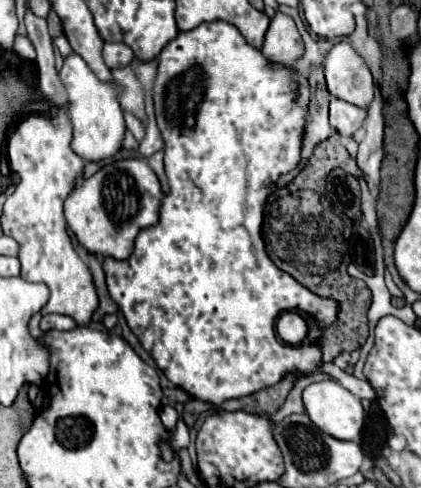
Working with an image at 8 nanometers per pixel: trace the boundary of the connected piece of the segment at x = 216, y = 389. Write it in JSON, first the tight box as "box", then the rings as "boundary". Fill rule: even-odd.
{"box":[101,21,375,405],"boundary":[[[225,21],[201,23],[199,27],[195,27],[191,31],[181,31],[175,39],[171,39],[163,47],[161,55],[159,55],[159,71],[157,71],[155,85],[153,85],[153,101],[155,101],[157,127],[159,127],[163,143],[165,143],[163,149],[165,149],[165,173],[167,173],[167,181],[169,181],[169,193],[161,201],[159,221],[147,229],[141,229],[139,235],[135,237],[135,247],[133,247],[133,253],[129,255],[129,259],[117,261],[113,257],[101,257],[101,263],[103,263],[105,279],[107,279],[109,295],[123,311],[129,329],[141,341],[143,349],[151,353],[157,367],[165,373],[165,377],[171,383],[175,383],[177,387],[183,387],[185,391],[189,391],[189,395],[195,399],[219,405],[227,399],[253,395],[265,387],[275,385],[289,373],[299,373],[299,375],[306,376],[311,373],[319,373],[319,371],[333,377],[335,381],[339,381],[355,397],[367,399],[367,401],[375,399],[375,391],[367,381],[361,381],[361,379],[345,373],[335,363],[325,363],[321,359],[321,349],[319,349],[317,341],[309,343],[309,345],[305,345],[305,343],[303,345],[285,345],[283,341],[277,339],[277,333],[275,333],[275,319],[283,311],[305,313],[315,321],[317,327],[333,325],[339,315],[339,303],[335,299],[327,299],[327,297],[319,297],[319,295],[311,293],[307,287],[303,287],[299,281],[295,281],[289,273],[281,271],[271,261],[271,257],[265,251],[265,243],[263,243],[263,235],[261,235],[263,207],[265,207],[267,197],[271,195],[273,183],[281,175],[297,169],[297,165],[301,161],[301,147],[303,147],[303,135],[305,135],[305,125],[307,125],[309,99],[311,99],[309,81],[301,73],[297,73],[295,69],[289,69],[287,65],[275,65],[269,59],[265,59],[265,55],[259,49],[251,47],[245,41],[245,37],[239,33],[239,29],[235,25],[225,23]]]}

